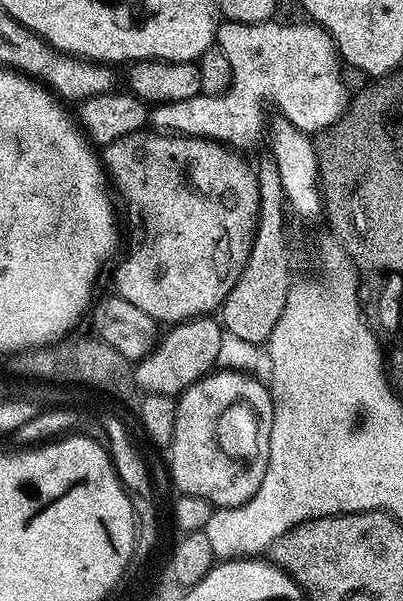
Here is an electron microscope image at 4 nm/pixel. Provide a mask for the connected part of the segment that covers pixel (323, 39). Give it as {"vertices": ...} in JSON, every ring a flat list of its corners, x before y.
{"vertices":[[224,20,216,29,215,43,230,58,230,70,232,71,232,81,225,92,213,92,211,94,201,94,194,98,186,98,186,102,174,102,173,104,157,104,151,109,150,124,155,131,161,134,179,134,181,136,199,136,202,140,214,140,218,144,232,146,235,140,252,140,264,128,264,103,273,104,278,111,284,115,283,119,294,127,299,128,307,134,319,134,328,128,343,114,346,107,346,95,344,96,344,80,340,77,341,61,338,59,336,45,332,43,332,37,315,22,308,24,276,24,277,22,265,22,262,24,247,24,246,22,234,22]]}

